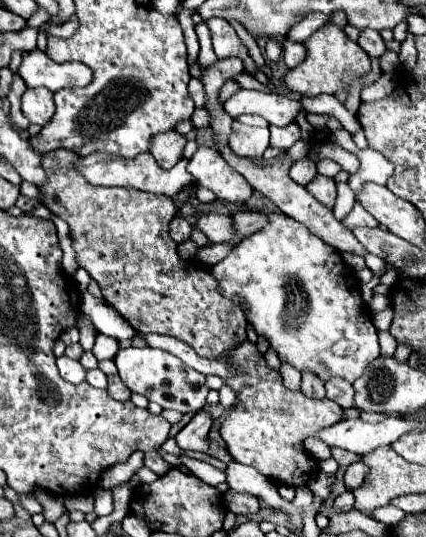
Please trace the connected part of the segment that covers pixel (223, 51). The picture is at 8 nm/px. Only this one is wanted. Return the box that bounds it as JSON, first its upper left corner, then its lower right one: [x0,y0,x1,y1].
[206,19,274,81]

